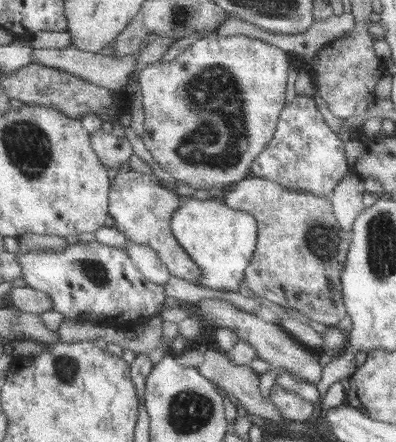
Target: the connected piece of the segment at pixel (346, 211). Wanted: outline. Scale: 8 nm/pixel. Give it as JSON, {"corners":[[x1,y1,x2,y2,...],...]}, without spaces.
{"corners":[[352,171,338,181,329,195,329,203,335,221,344,233,350,233,354,219,365,209,361,203,364,193,363,181]]}

